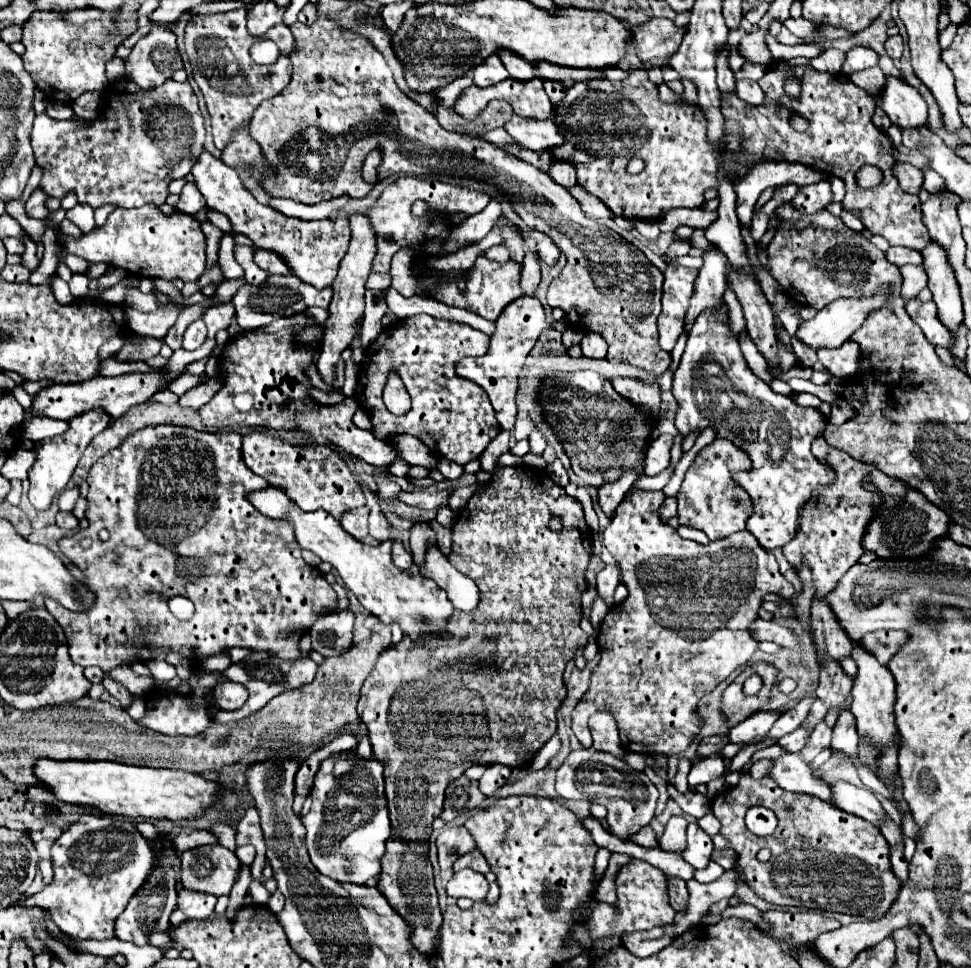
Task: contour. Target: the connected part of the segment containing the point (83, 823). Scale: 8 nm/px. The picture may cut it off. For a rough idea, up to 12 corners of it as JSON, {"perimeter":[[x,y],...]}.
{"perimeter":[[83,815],[51,849],[43,907],[73,941],[113,923],[157,855],[133,821]]}

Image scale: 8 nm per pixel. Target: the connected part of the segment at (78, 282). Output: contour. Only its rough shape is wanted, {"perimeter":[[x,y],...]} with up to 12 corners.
{"perimeter":[[73,275],[69,281],[75,299],[85,297],[89,279],[85,275]]}

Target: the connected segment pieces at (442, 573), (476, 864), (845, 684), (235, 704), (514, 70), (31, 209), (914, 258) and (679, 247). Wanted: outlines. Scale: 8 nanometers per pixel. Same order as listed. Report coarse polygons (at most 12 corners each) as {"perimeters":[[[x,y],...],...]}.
{"perimeters":[[[437,551],[421,573],[449,595],[455,609],[469,613],[479,605],[479,587]],[[473,849],[459,857],[453,871],[473,869],[477,873],[489,873],[485,857]],[[823,661],[817,697],[841,709],[853,679],[837,663]],[[225,681],[213,691],[217,707],[239,709],[249,691],[241,683]],[[501,51],[501,61],[513,79],[533,79],[533,65]],[[33,191],[25,211],[33,219],[45,219],[45,199],[43,191]],[[889,247],[889,263],[903,267],[907,263],[921,265],[923,255],[907,247]],[[687,241],[671,243],[665,251],[669,259],[687,255],[691,245]]]}

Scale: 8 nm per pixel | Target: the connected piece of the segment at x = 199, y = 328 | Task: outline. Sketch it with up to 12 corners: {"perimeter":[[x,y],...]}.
{"perimeter":[[203,319],[187,327],[183,347],[189,351],[205,343],[207,327]]}

